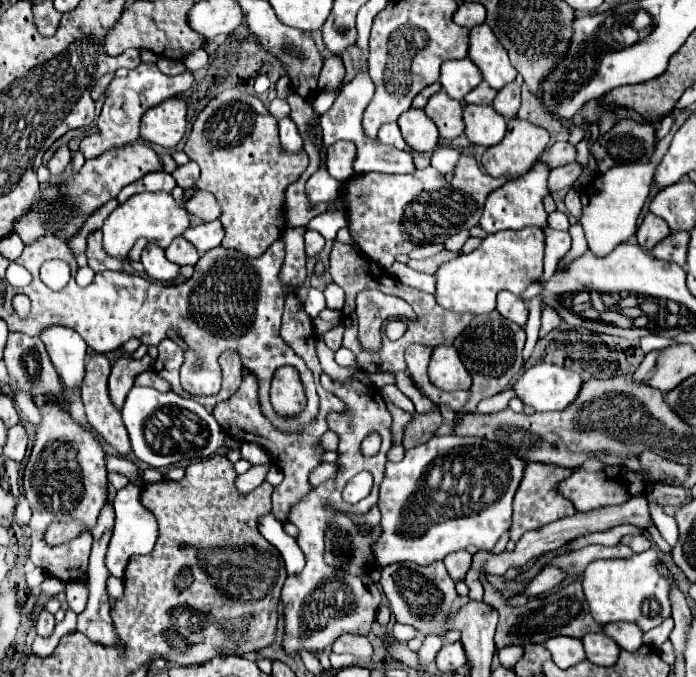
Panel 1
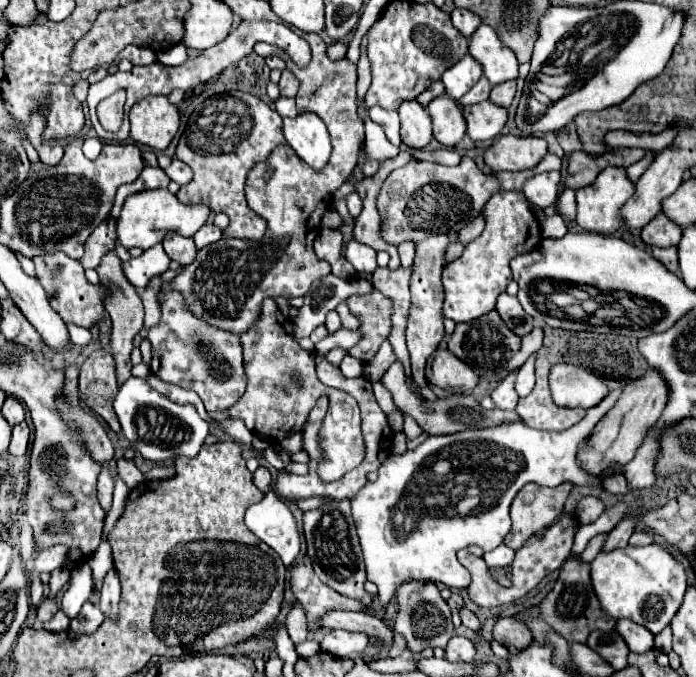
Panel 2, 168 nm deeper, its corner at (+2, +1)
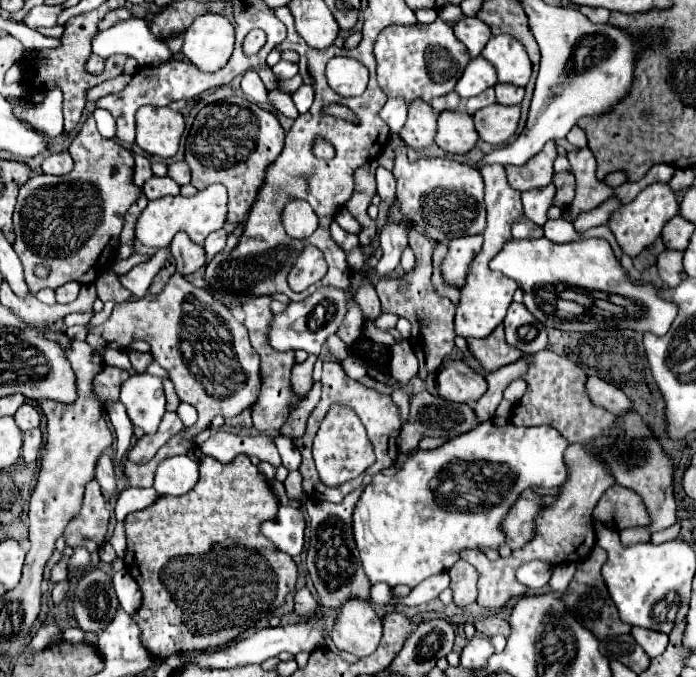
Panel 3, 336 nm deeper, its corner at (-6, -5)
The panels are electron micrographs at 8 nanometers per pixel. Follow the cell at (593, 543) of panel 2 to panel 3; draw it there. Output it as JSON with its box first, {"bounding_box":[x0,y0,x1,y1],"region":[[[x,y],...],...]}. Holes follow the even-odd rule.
{"bounding_box":[619,526,651,546],"region":[[[641,526],[619,530],[619,536],[621,536],[621,542],[627,544],[627,546],[637,544],[637,542],[649,542],[651,540],[651,532],[645,530],[645,528],[641,528]]]}

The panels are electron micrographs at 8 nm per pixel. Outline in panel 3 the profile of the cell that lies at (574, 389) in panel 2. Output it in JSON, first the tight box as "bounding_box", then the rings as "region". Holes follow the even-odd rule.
{"bounding_box":[587,376,633,414],"region":[[[591,376],[587,380],[587,392],[591,396],[591,400],[595,404],[599,404],[601,408],[607,408],[609,412],[621,414],[621,412],[631,412],[633,410],[633,402],[613,384],[603,382],[597,376]]]}

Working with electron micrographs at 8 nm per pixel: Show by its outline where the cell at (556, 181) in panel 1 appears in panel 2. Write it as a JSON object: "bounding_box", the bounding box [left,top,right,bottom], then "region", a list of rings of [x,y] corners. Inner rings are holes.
{"bounding_box":[523,172,561,208],"region":[[[545,172],[537,174],[535,178],[529,178],[523,186],[523,194],[527,196],[529,202],[535,202],[539,208],[553,206],[559,194],[559,184],[561,184],[561,172]]]}

